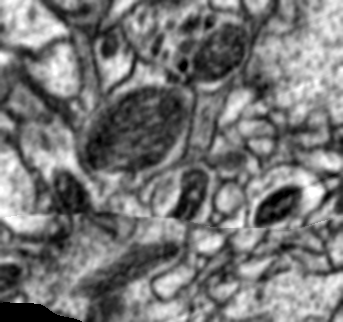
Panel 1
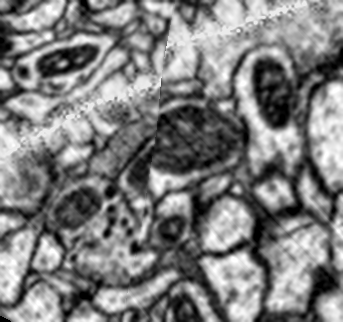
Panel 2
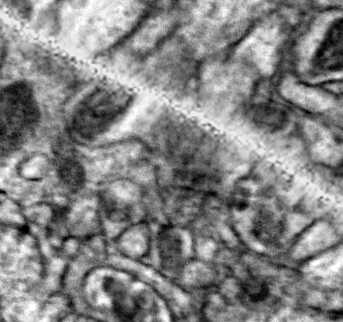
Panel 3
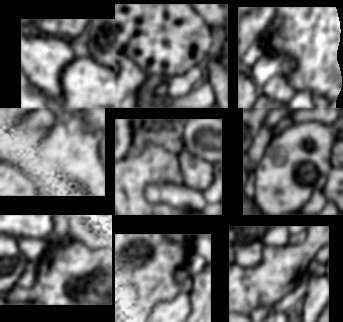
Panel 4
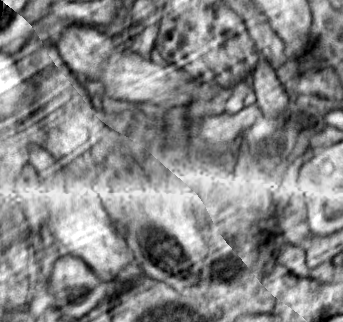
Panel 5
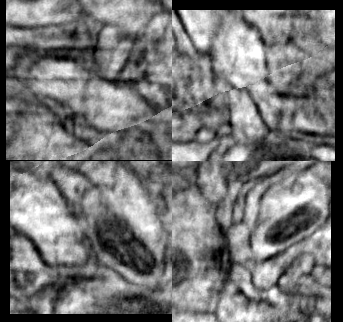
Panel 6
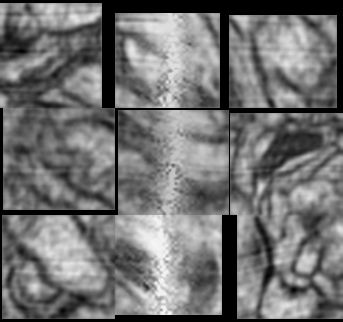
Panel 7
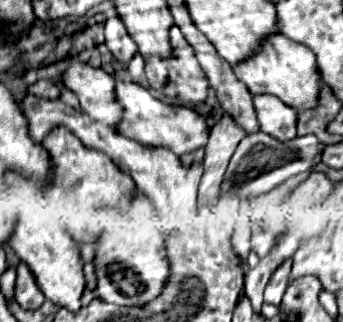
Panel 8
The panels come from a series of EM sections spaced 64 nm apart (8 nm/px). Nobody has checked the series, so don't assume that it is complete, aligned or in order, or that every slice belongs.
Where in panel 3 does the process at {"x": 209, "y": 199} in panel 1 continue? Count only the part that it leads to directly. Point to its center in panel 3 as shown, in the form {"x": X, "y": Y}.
{"x": 122, "y": 206}

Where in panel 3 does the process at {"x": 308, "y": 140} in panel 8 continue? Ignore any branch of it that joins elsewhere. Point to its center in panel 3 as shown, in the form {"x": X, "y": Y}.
{"x": 169, "y": 248}

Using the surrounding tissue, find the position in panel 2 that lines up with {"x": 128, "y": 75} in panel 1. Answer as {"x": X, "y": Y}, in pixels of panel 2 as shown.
{"x": 172, "y": 191}

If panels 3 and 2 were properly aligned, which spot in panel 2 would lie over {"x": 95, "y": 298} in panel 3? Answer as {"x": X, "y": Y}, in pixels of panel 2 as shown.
{"x": 82, "y": 34}

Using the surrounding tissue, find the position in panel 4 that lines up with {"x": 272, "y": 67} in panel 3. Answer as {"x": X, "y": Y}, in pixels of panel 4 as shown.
{"x": 54, "y": 42}

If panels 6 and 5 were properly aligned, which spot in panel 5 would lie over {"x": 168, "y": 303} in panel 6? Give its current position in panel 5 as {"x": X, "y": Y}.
{"x": 214, "y": 315}

